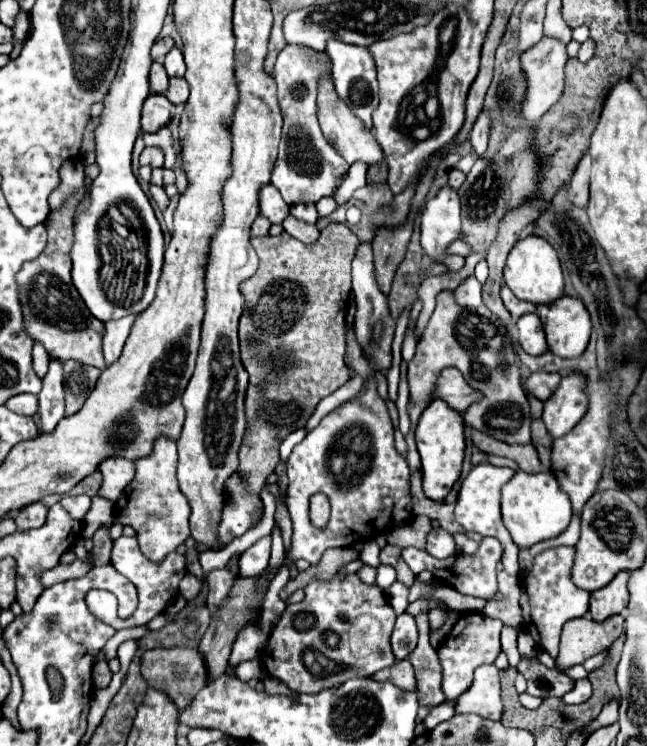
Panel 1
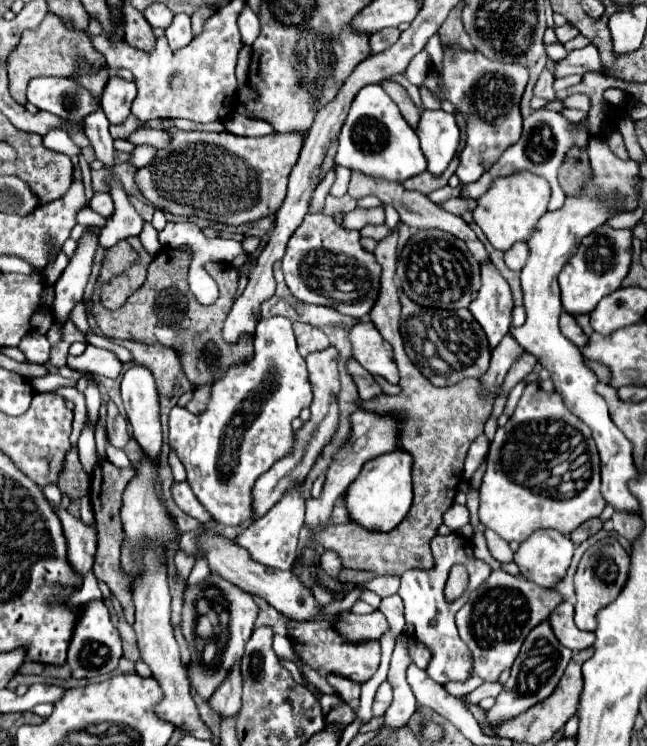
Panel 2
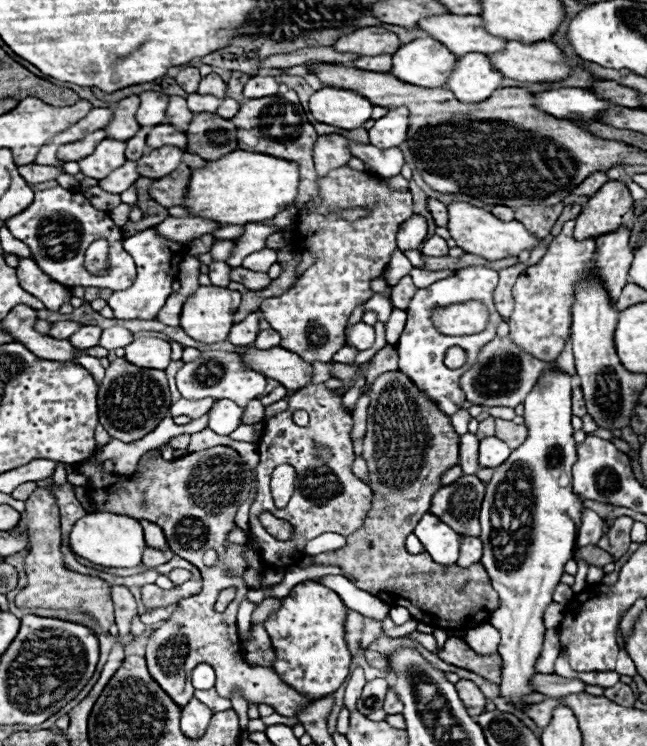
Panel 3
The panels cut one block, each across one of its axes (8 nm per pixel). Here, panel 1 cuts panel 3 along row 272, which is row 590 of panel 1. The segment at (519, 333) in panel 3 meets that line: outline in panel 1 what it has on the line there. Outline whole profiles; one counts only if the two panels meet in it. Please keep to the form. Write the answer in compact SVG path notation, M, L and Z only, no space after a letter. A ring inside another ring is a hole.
M558 546L544 550L534 556L532 568L526 576L520 578L522 586L522 596L520 596L520 606L522 606L522 630L528 632L534 642L546 650L552 658L558 656L558 642L560 642L560 632L566 620L572 618L582 618L588 612L588 600L590 592L580 590L572 584L570 570L574 562L574 548L570 546Z

